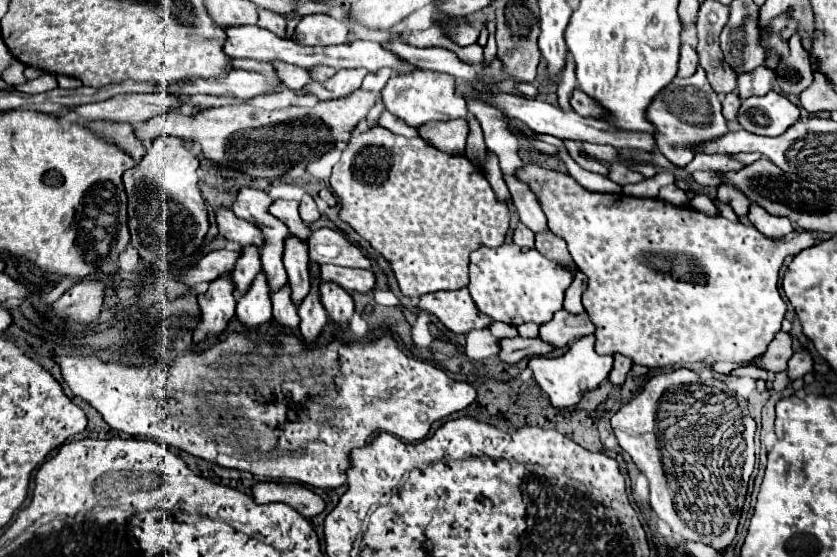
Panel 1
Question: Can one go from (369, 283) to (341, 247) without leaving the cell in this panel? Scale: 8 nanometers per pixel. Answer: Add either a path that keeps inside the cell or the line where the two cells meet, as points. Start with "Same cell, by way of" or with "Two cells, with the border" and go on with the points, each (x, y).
Two cells, with the border (320, 265), (336, 264), (337, 266), (370, 269)

